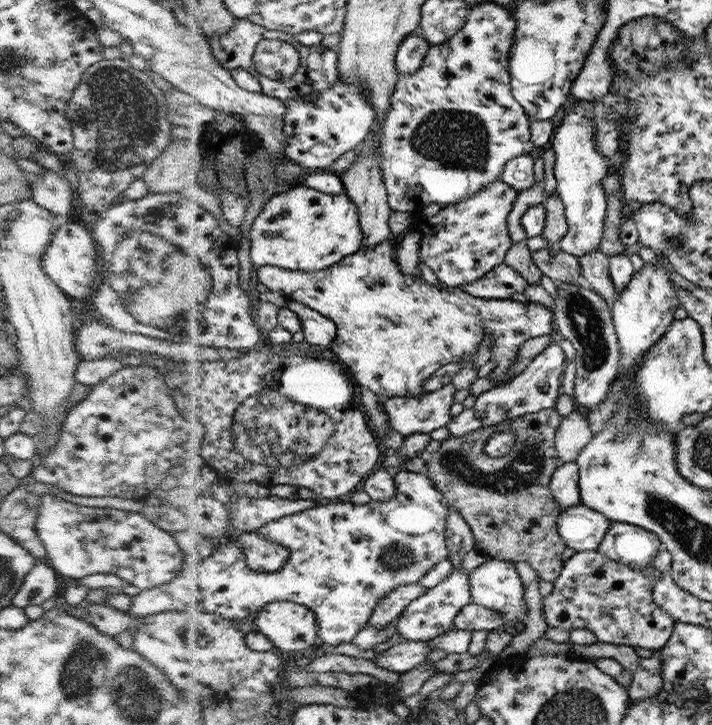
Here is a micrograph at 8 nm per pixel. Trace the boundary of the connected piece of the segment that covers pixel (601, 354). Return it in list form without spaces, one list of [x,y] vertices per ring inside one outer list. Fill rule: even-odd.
[[[556,282],[556,300],[552,311],[554,314],[554,329],[563,338],[573,344],[576,350],[574,364],[576,367],[576,380],[573,399],[575,406],[582,413],[588,412],[592,407],[606,400],[607,392],[610,390],[613,380],[617,377],[622,360],[619,340],[613,325],[611,305],[602,296],[592,292],[588,286],[576,286],[573,282]]]

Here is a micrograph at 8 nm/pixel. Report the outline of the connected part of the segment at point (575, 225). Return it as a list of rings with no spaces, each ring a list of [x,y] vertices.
[[[576,101],[577,103],[573,104],[575,107],[565,115],[562,125],[553,134],[551,148],[556,154],[556,194],[566,207],[566,218],[570,227],[557,247],[579,257],[592,251],[600,251],[608,196],[602,188],[602,179],[608,174],[608,160],[596,152],[593,108],[588,103]]]

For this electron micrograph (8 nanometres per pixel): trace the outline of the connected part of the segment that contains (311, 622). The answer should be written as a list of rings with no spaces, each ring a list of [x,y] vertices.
[[[272,602],[257,614],[255,624],[283,653],[308,652],[321,644],[316,611],[298,602]]]

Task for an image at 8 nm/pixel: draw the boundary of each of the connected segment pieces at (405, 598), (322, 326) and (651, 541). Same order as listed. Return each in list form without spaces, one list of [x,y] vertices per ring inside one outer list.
[[[422,583],[407,584],[397,588],[382,600],[372,617],[371,625],[378,629],[388,628],[393,622],[397,622],[404,611],[428,590],[422,586]]]
[[[288,300],[287,306],[300,315],[307,342],[329,350],[331,344],[339,337],[339,326],[336,322],[299,301]]]
[[[611,521],[597,550],[626,566],[651,571],[653,560],[663,546],[661,538],[644,527]]]

